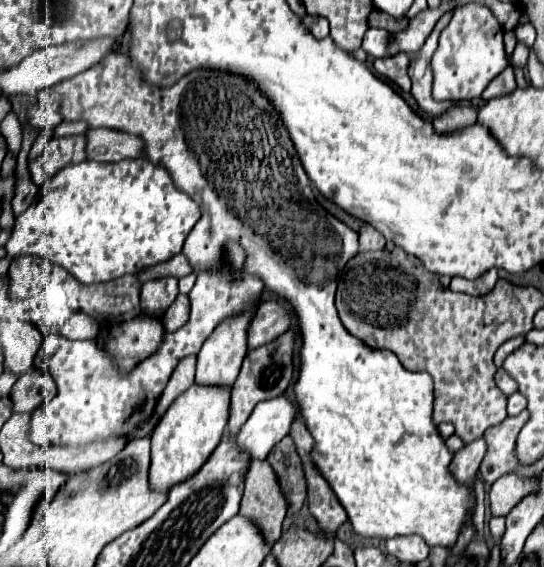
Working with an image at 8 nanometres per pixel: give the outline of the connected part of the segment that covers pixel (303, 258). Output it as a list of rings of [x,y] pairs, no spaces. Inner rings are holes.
[[[108,52],[98,64],[94,64],[92,68],[76,74],[74,78],[62,80],[60,84],[52,86],[50,90],[40,90],[34,96],[32,106],[34,108],[42,108],[48,104],[60,104],[60,114],[64,120],[72,122],[72,120],[84,120],[90,128],[112,128],[112,130],[122,130],[128,134],[134,134],[138,138],[144,138],[144,158],[152,160],[154,164],[160,164],[162,168],[166,168],[172,176],[172,182],[178,190],[186,192],[188,196],[192,196],[192,200],[196,204],[200,204],[202,216],[196,222],[196,226],[192,228],[192,232],[188,234],[184,246],[182,246],[182,254],[190,260],[194,272],[202,272],[202,270],[216,270],[216,268],[224,268],[224,254],[226,254],[226,242],[236,242],[244,248],[246,252],[246,260],[242,266],[244,274],[254,274],[258,278],[262,278],[264,282],[264,290],[284,298],[296,318],[298,318],[298,326],[300,326],[300,336],[302,336],[302,348],[300,348],[300,372],[298,372],[298,380],[294,384],[294,398],[298,404],[298,410],[304,418],[306,428],[310,430],[312,438],[314,438],[314,446],[312,446],[312,462],[316,468],[320,468],[318,472],[324,476],[324,480],[330,484],[332,492],[336,494],[336,498],[340,500],[342,508],[348,514],[348,520],[354,526],[354,532],[360,536],[370,536],[370,538],[392,538],[392,536],[404,536],[404,534],[418,534],[426,540],[428,546],[452,546],[460,534],[462,524],[466,522],[466,512],[474,508],[474,498],[468,492],[466,484],[458,484],[452,474],[448,472],[448,464],[452,460],[452,454],[448,452],[444,438],[440,436],[436,424],[432,422],[432,378],[426,372],[410,372],[402,366],[402,362],[398,360],[398,356],[388,350],[388,348],[370,348],[368,344],[364,344],[360,338],[352,336],[340,322],[336,306],[334,306],[334,294],[336,294],[338,286],[338,264],[346,264],[352,256],[358,254],[358,234],[348,228],[344,222],[340,222],[338,218],[334,218],[330,212],[326,212],[314,198],[312,188],[310,188],[310,180],[300,164],[300,158],[292,146],[292,140],[282,124],[282,120],[278,118],[276,110],[268,104],[268,100],[246,80],[242,80],[240,76],[232,76],[226,72],[214,72],[214,70],[194,70],[186,76],[182,76],[174,86],[168,88],[160,88],[160,86],[150,86],[142,80],[140,72],[136,68],[132,68],[128,56],[124,56],[122,52]]]

